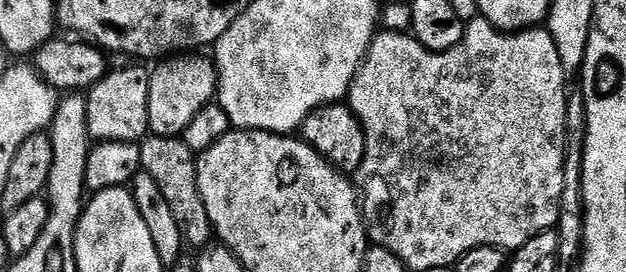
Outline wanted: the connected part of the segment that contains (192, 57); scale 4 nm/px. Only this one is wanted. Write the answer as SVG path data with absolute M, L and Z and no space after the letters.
M178 54L156 66L150 73L148 131L159 138L180 137L197 112L214 101L219 74L214 61L205 54Z

